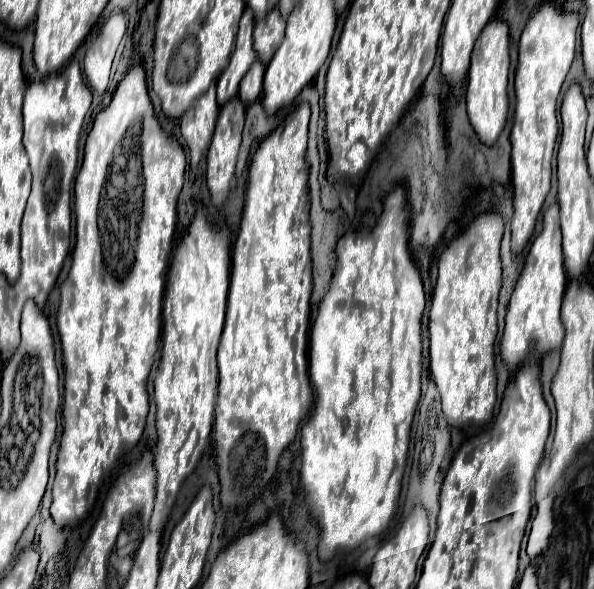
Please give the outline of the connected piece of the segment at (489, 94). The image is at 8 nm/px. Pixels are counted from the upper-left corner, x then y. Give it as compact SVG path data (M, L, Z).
M491 19L475 43L469 67L469 85L467 85L467 115L479 139L485 145L493 145L507 119L507 75L509 75L509 31L507 23Z

